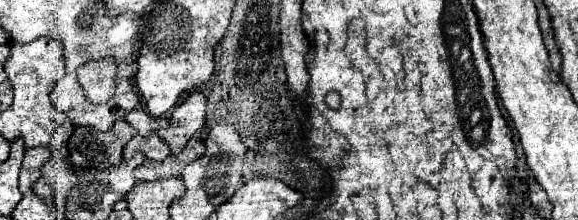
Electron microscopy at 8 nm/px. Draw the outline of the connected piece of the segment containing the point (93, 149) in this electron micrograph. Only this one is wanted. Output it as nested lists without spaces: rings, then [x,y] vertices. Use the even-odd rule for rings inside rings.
[[[121,119],[114,123],[112,131],[100,133],[90,127],[78,127],[68,141],[70,163],[86,169],[112,169],[122,163],[124,139],[130,141],[136,131]]]

